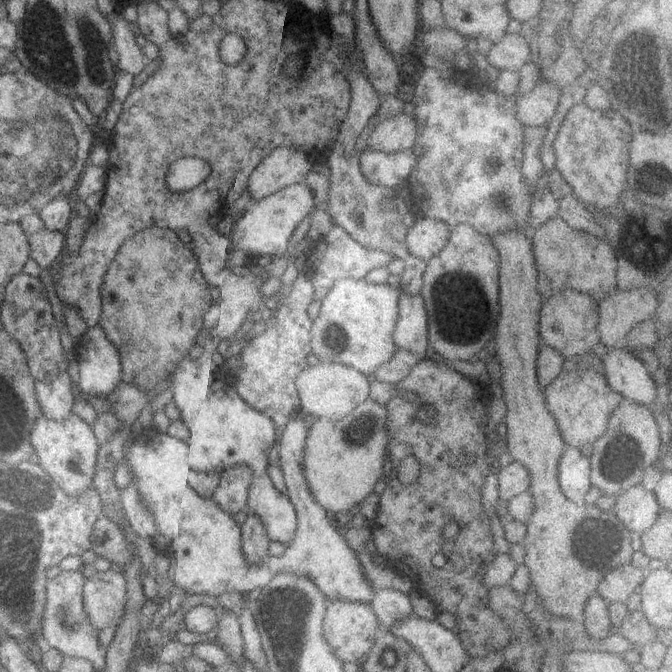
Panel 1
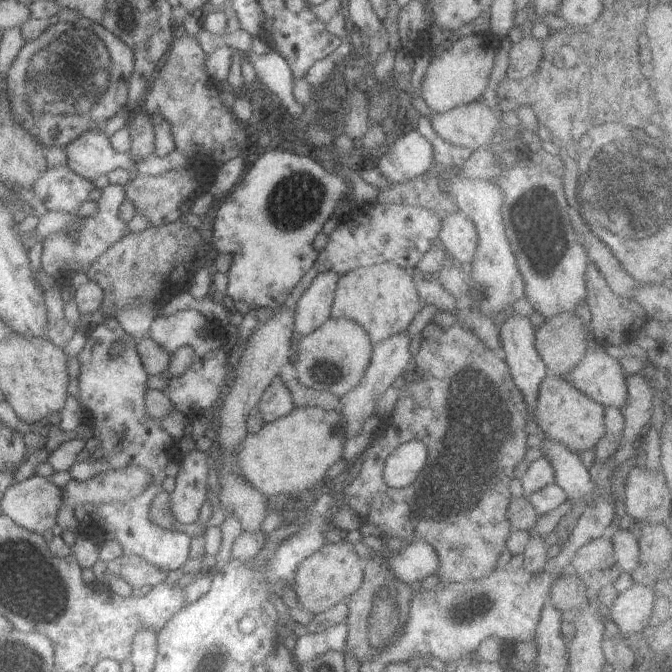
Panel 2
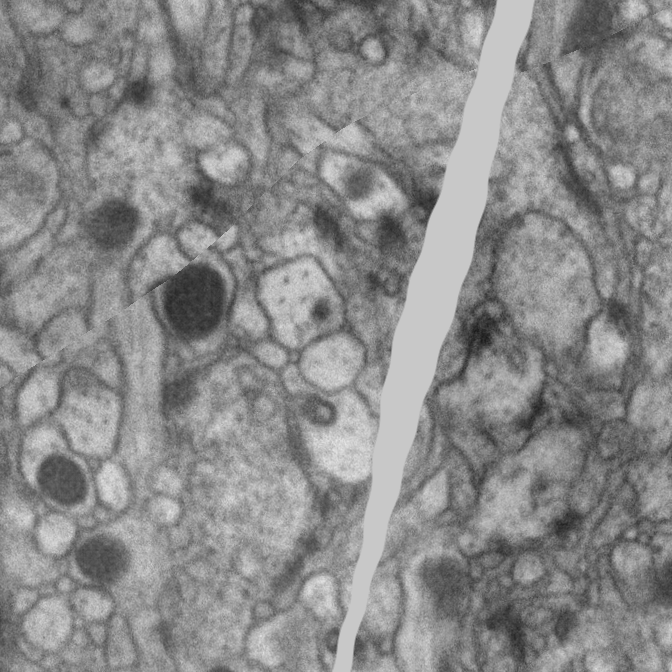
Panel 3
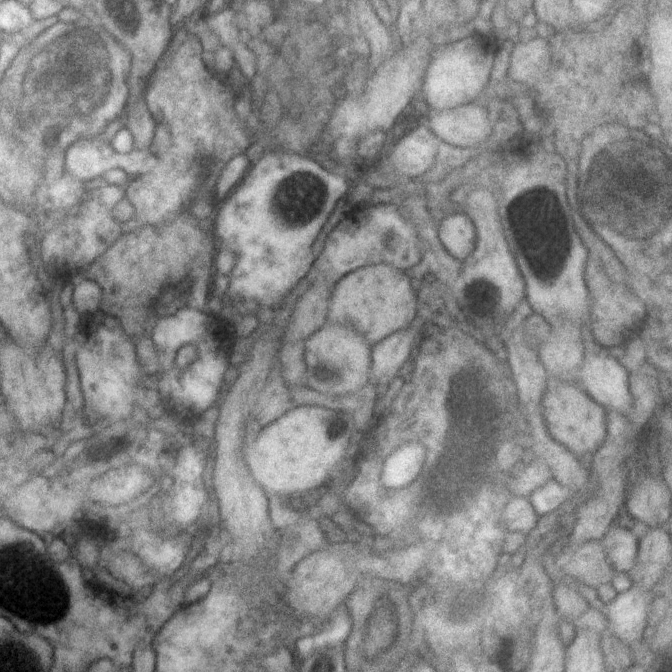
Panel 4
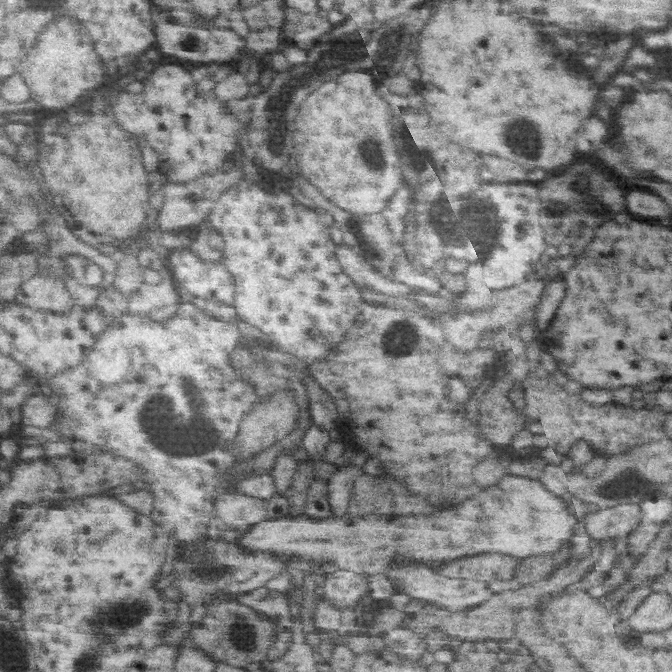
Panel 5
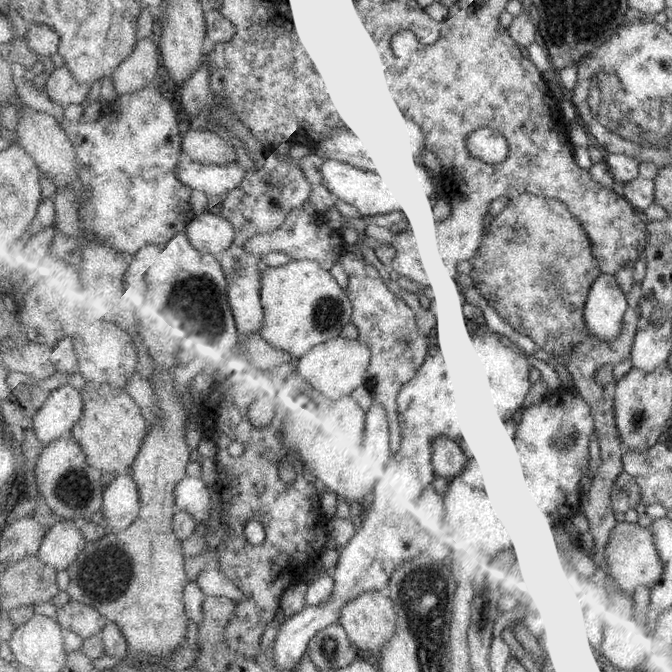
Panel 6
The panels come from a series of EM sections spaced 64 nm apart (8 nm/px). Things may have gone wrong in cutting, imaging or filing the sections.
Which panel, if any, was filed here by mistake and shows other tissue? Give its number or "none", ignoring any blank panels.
5

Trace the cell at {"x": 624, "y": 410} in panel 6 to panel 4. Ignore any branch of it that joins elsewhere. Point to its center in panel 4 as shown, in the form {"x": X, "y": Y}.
{"x": 32, "y": 380}

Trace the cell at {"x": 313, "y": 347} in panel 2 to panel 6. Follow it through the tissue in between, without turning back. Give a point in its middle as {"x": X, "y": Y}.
{"x": 340, "y": 367}

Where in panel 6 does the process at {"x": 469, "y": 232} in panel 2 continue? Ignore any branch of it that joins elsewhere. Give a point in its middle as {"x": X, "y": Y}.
{"x": 210, "y": 234}

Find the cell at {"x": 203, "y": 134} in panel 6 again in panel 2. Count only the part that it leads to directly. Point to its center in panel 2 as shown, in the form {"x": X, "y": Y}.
{"x": 472, "y": 126}

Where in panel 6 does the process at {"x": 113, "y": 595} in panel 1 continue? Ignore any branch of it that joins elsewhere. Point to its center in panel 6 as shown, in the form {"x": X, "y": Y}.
{"x": 632, "y": 556}

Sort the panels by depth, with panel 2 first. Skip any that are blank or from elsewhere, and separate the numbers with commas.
2, 4, 3, 1, 6

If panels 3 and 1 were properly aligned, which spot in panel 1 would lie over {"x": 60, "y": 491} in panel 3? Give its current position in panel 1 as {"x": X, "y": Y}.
{"x": 625, "y": 469}

